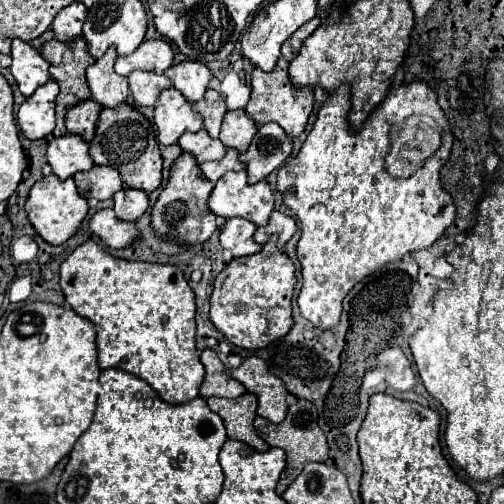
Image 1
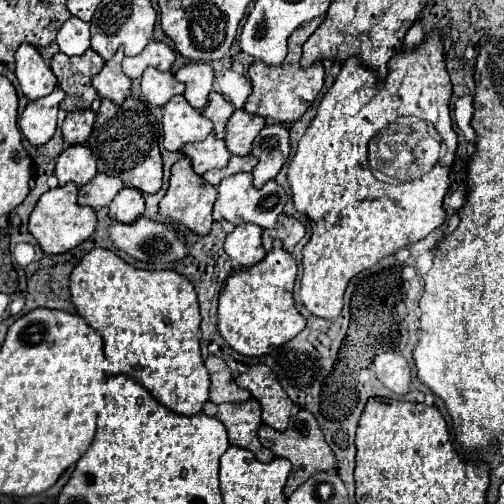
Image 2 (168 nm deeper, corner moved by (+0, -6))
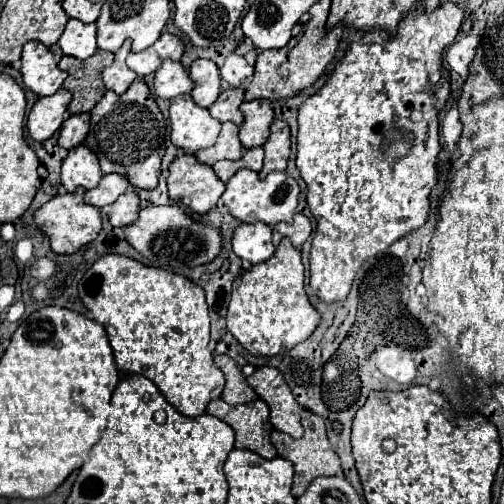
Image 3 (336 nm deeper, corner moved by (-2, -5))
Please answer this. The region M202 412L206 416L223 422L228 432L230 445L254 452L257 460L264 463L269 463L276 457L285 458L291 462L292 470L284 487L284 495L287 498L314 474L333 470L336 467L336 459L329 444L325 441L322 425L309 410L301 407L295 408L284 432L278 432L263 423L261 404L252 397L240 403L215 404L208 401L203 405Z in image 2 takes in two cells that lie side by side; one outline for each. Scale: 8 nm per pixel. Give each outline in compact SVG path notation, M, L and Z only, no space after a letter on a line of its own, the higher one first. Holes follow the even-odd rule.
M255 398L240 403L215 404L208 401L203 405L202 412L223 422L230 445L254 452L257 460L264 463L276 458L273 451L259 441L259 427L264 423L261 404Z
M298 407L293 410L284 432L278 432L264 423L259 427L258 437L263 446L273 451L276 457L285 458L291 462L292 470L284 487L284 495L287 498L314 474L333 470L336 467L336 459L329 444L325 441L322 425L319 424L315 415L304 408Z

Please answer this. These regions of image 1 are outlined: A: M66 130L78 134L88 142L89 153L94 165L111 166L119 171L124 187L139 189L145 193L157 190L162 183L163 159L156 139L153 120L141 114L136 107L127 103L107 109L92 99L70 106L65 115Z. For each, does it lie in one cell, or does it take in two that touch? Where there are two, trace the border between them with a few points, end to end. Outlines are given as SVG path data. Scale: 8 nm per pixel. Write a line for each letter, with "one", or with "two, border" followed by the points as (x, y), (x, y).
A: two, border (103, 107), (96, 122), (94, 137), (90, 143)

